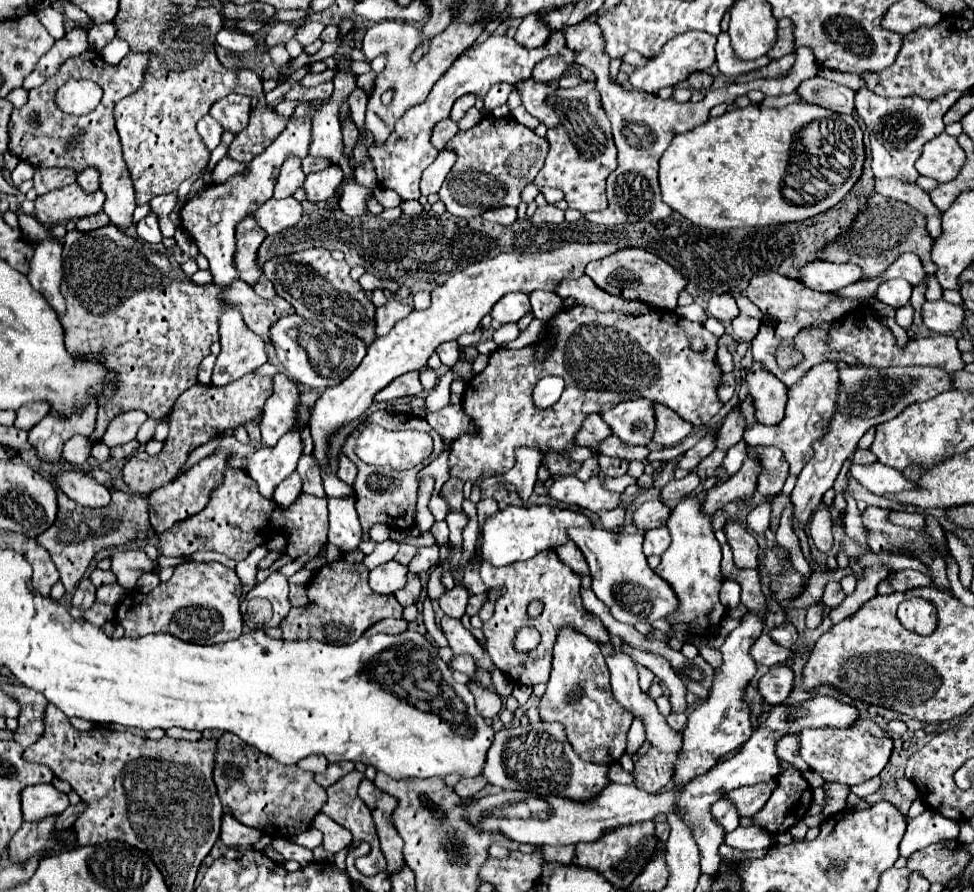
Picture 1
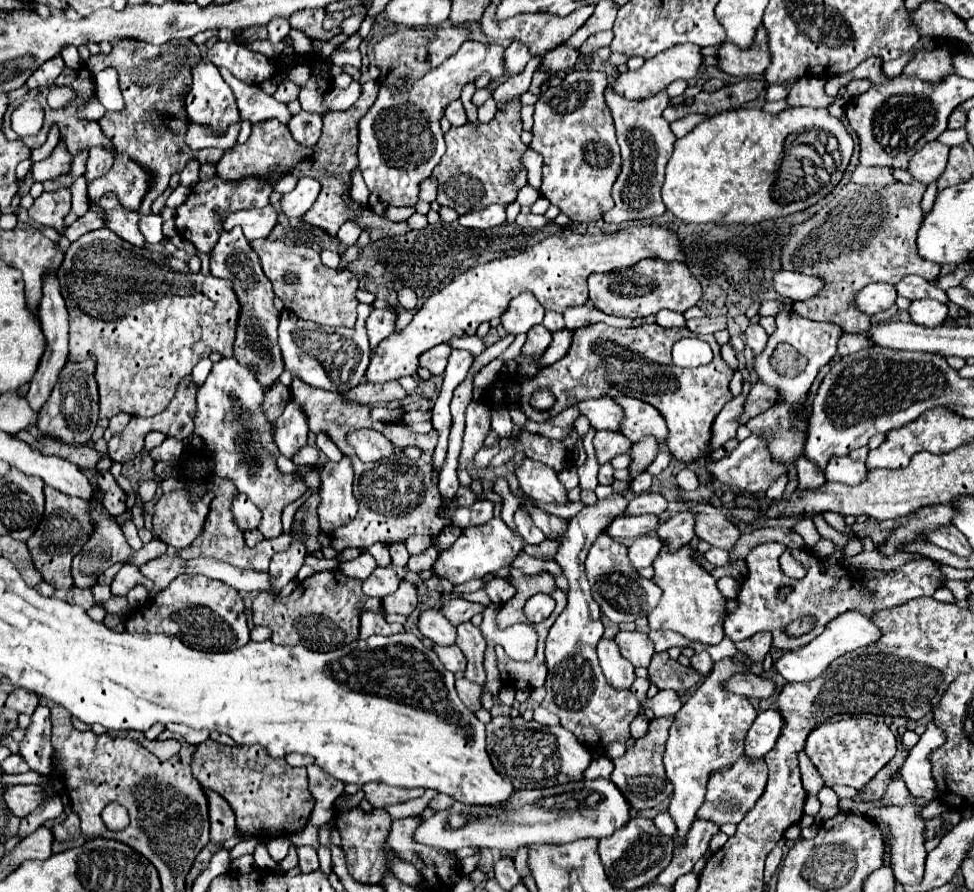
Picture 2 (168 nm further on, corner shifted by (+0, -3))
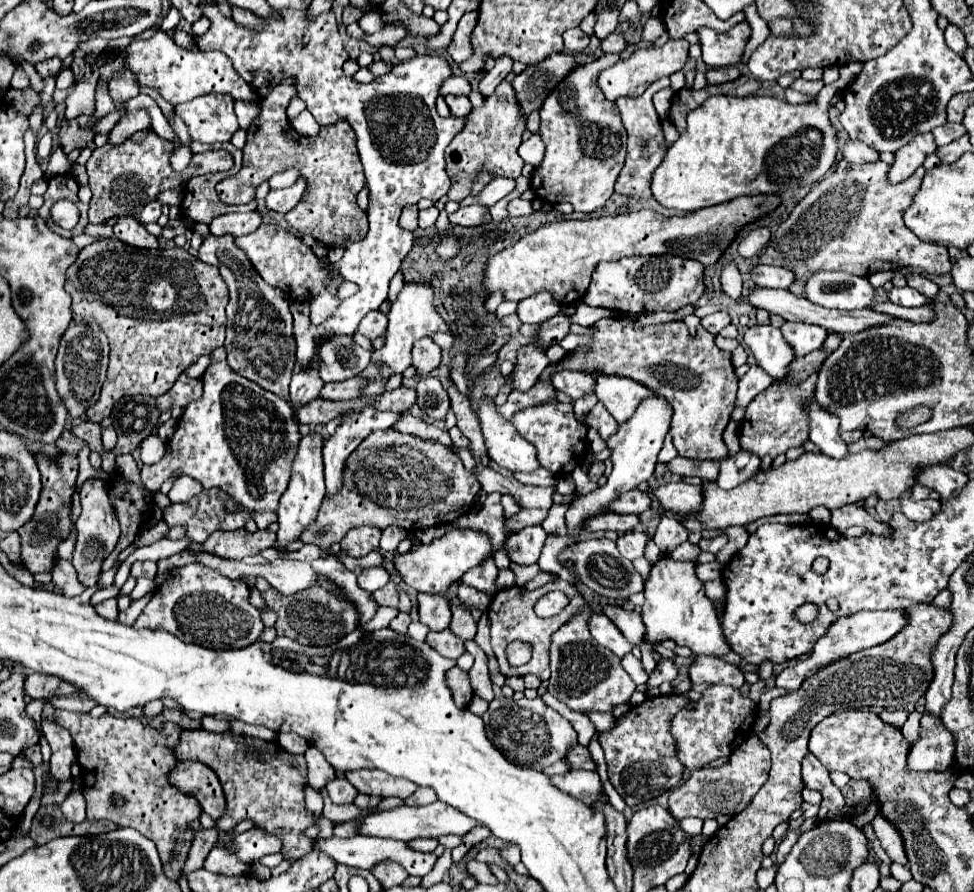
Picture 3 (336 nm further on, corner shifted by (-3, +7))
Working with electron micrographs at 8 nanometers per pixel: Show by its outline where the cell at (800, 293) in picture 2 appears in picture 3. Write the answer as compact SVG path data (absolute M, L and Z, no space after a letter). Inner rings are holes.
M758 265L752 271L752 281L758 287L768 287L768 289L788 289L794 281L796 275L786 269L786 267L772 267L772 265Z

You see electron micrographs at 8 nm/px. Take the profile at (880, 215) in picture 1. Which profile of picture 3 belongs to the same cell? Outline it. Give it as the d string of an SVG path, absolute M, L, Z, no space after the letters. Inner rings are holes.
M840 161L838 167L822 177L818 185L812 187L812 191L792 209L786 221L780 223L776 235L766 245L764 253L760 255L760 263L764 265L780 265L796 273L798 283L790 287L794 295L804 293L804 285L810 279L812 273L818 271L848 271L854 275L870 275L874 271L896 271L902 267L920 267L928 275L942 275L952 269L950 255L946 247L938 247L934 243L924 243L918 239L912 229L906 227L902 215L910 207L916 191L920 189L924 167L918 167L912 177L908 177L902 183L890 183L888 181L890 165L884 161L870 163L870 165L850 165L848 161Z

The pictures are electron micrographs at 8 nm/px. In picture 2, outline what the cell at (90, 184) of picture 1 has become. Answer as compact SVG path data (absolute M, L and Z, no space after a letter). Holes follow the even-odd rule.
M93 147L89 151L89 159L87 159L87 171L85 171L85 177L87 181L93 181L101 175L105 175L111 165L113 165L113 159L115 159L117 151L111 147Z

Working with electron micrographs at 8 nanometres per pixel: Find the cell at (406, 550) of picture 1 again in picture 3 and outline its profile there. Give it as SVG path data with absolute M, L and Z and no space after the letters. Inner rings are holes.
M398 527L384 529L384 531L382 531L382 539L380 539L380 549L386 551L386 553L394 553L396 547L398 547L398 543L400 543L402 539L406 539L406 535L408 535L408 531L398 529Z

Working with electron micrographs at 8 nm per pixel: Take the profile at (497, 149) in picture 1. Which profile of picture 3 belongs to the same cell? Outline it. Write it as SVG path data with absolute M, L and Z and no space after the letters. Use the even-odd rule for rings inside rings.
M502 81L496 87L496 91L490 97L486 97L486 103L482 107L470 111L462 131L446 147L446 173L452 181L448 199L462 201L464 197L468 197L480 171L486 171L492 177L518 179L524 161L520 159L516 149L522 143L524 129L526 129L526 117L522 117L516 91L510 81Z

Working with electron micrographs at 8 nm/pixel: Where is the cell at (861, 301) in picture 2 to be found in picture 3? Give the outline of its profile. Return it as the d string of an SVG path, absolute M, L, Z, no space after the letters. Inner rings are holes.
M822 271L806 283L806 299L830 309L864 309L876 301L876 289L868 277L844 271Z

